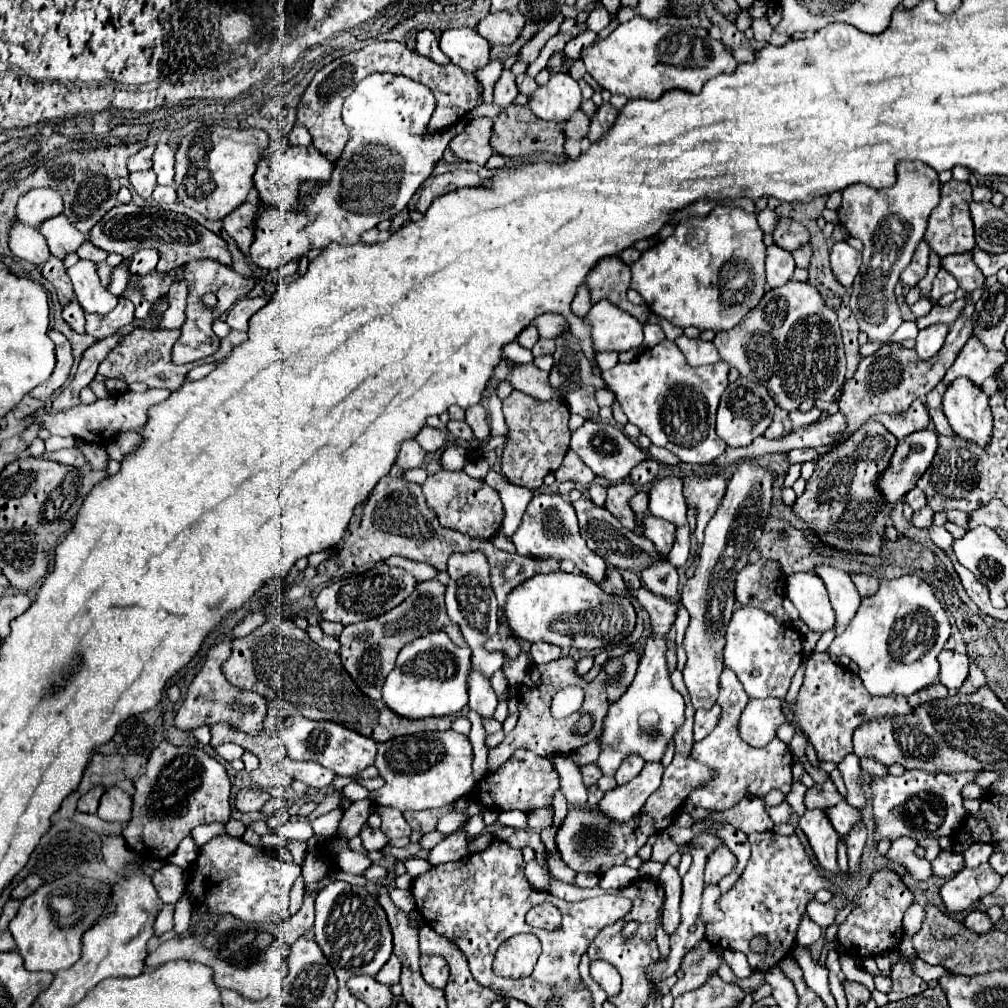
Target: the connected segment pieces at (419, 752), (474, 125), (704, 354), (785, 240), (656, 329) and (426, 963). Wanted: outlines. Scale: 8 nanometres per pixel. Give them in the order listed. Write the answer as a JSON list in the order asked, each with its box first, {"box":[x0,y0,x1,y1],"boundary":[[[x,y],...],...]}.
[{"box":[370,730,474,810],"boundary":[[[454,730],[448,732],[420,732],[412,736],[398,736],[378,746],[374,766],[386,784],[370,794],[370,802],[404,810],[442,808],[466,796],[474,788],[472,776],[472,744],[468,736]]]},{"box":[448,118,494,166],"boundary":[[[474,118],[458,136],[450,140],[448,148],[458,158],[484,166],[488,158],[494,154],[490,148],[492,124],[494,124],[492,118]]]},{"box":[674,336,720,366],"boundary":[[[680,336],[674,340],[676,346],[680,348],[680,352],[686,356],[690,366],[704,366],[704,364],[716,364],[720,360],[716,348],[712,342],[704,342],[704,340],[692,340],[686,336]]]},{"box":[772,216,810,252],"boundary":[[[780,216],[776,228],[772,230],[772,240],[774,240],[776,246],[792,252],[794,248],[798,248],[798,244],[808,242],[810,240],[810,234],[796,220],[790,220],[790,218]]]},{"box":[642,324,666,348],"boundary":[[[648,324],[648,326],[644,326],[644,342],[642,342],[642,346],[644,348],[654,348],[664,338],[666,336],[664,336],[664,332],[662,332],[662,328],[658,324]]]},{"box":[420,954,448,988],"boundary":[[[422,954],[420,956],[420,968],[422,968],[422,978],[434,986],[434,988],[444,988],[448,980],[448,964],[442,956],[434,954]]]}]

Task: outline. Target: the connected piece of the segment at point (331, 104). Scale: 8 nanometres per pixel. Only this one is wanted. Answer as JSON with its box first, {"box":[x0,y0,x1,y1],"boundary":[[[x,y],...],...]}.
{"box":[296,42,480,160],"boundary":[[[374,42],[362,50],[350,52],[334,62],[330,62],[328,66],[324,66],[322,70],[316,72],[316,76],[312,78],[310,86],[306,88],[300,104],[298,104],[298,118],[296,124],[308,128],[310,136],[312,136],[312,144],[330,160],[338,160],[338,156],[342,154],[342,148],[346,146],[348,140],[348,132],[346,126],[340,120],[340,110],[342,110],[342,102],[348,96],[348,92],[354,90],[354,86],[364,80],[366,76],[370,76],[372,72],[392,72],[392,74],[402,74],[408,76],[412,80],[418,80],[422,84],[426,84],[432,92],[434,98],[438,102],[434,116],[430,120],[430,130],[442,130],[448,128],[452,124],[456,124],[464,114],[468,114],[474,106],[480,104],[480,90],[478,90],[478,82],[474,78],[472,72],[464,72],[462,68],[454,66],[454,64],[436,64],[434,60],[408,50],[404,44],[400,42]]]}

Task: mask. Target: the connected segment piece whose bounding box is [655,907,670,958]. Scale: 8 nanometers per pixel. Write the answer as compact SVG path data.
M664 907L661 908L661 920L659 921L658 927L656 929L656 943L661 955L661 958L667 958L669 952L670 952L670 936L664 932L664 929L662 928L662 918L664 913Z

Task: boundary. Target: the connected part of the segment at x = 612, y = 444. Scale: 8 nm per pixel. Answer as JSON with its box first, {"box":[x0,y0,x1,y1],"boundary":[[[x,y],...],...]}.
{"box":[570,420,646,484],"boundary":[[[586,420],[574,434],[570,440],[570,450],[574,450],[580,460],[596,474],[602,476],[606,480],[610,480],[612,484],[618,484],[622,480],[628,478],[630,470],[640,464],[646,456],[644,452],[630,442],[630,438],[616,428],[614,424],[606,424],[606,422],[594,422],[594,420]]]}

